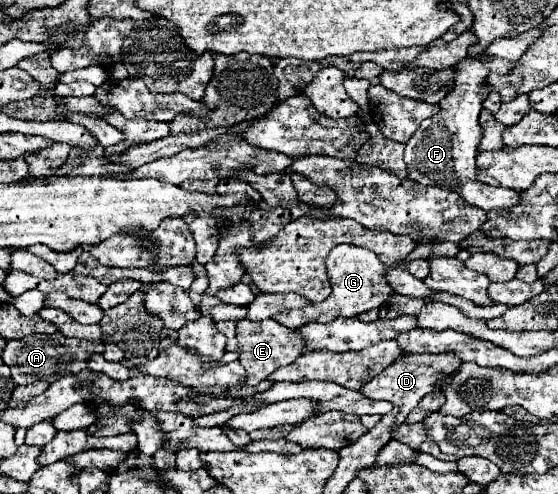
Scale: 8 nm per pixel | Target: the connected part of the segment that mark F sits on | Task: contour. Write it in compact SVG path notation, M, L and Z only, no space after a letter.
M541 27L525 31L521 35L509 37L509 39L497 39L493 41L491 47L487 47L485 55L493 57L491 61L479 61L479 59L463 59L455 67L455 85L453 91L439 103L441 111L425 119L419 129L413 133L413 137L407 141L405 147L405 163L407 163L407 175L423 185L437 185L447 191L459 193L469 205L475 205L483 211L491 209L509 209L519 205L521 195L513 189L505 187L489 187L477 179L477 145L481 141L481 127L479 127L479 113L481 113L481 101L483 101L483 89L485 77L495 71L495 73L509 73L519 57L525 53L525 49L539 39Z

